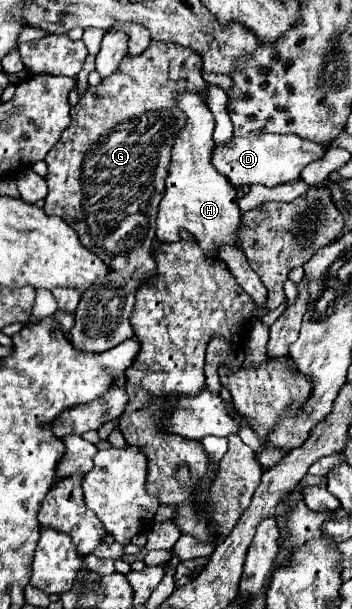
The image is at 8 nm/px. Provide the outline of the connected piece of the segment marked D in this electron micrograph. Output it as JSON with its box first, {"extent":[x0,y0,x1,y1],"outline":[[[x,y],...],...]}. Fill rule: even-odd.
{"extent":[212,134,326,188],"outline":[[[260,134],[252,138],[232,138],[232,142],[224,148],[214,148],[212,166],[222,172],[234,188],[244,184],[264,184],[264,186],[280,186],[300,178],[300,172],[310,162],[322,160],[326,148],[312,140],[300,138],[296,134]]]}

